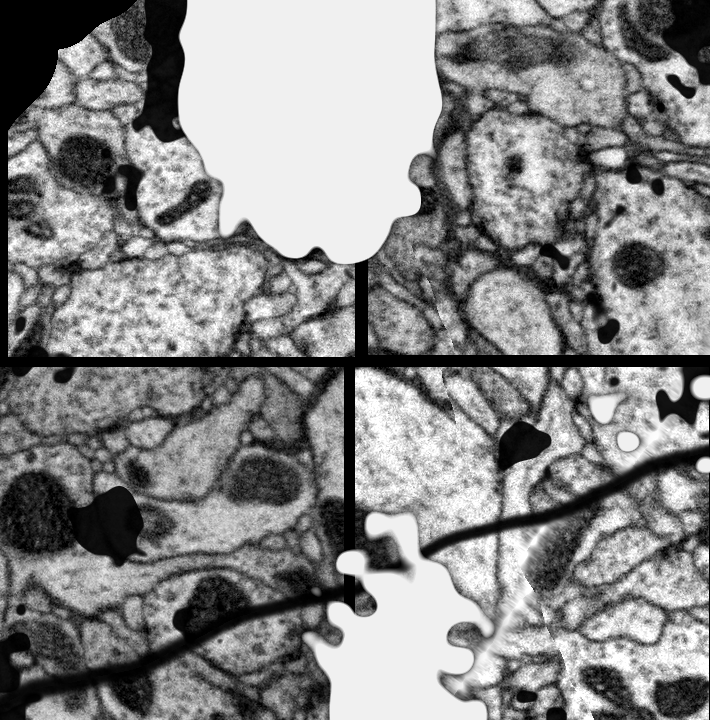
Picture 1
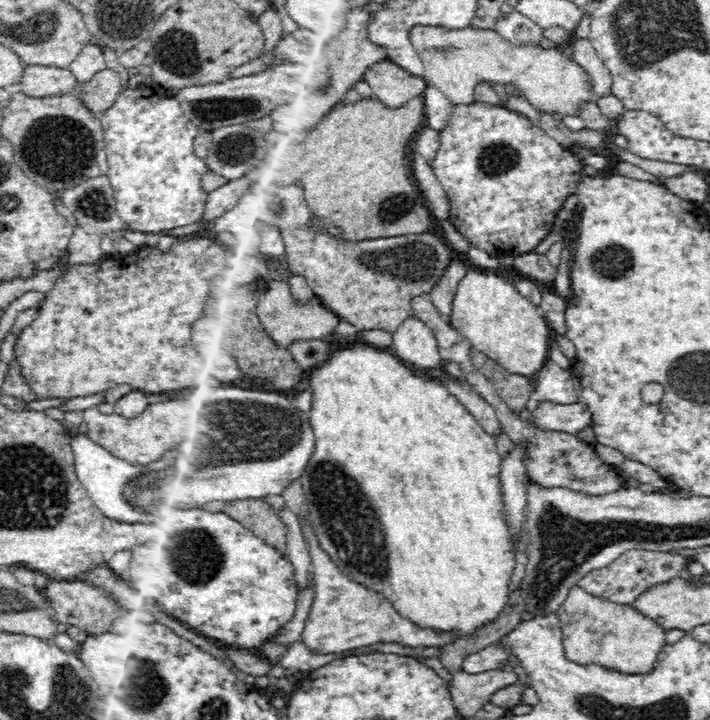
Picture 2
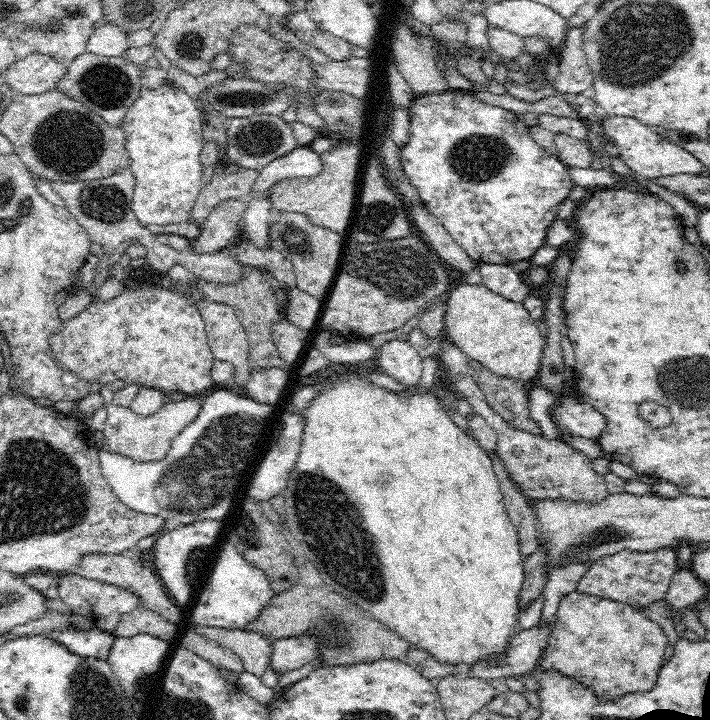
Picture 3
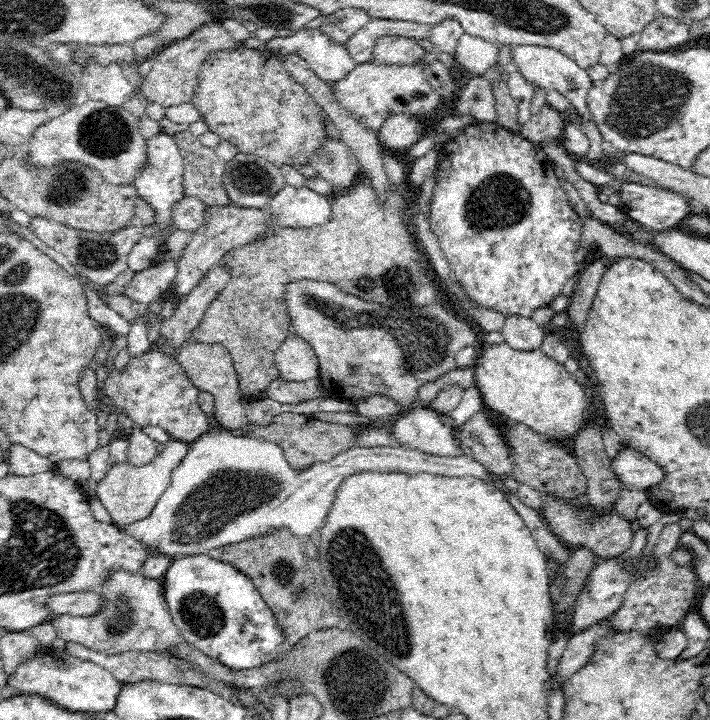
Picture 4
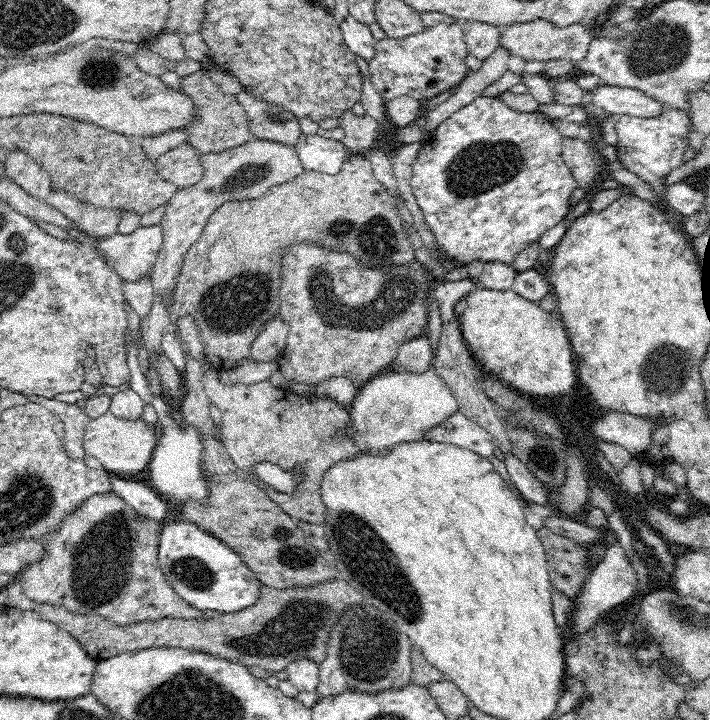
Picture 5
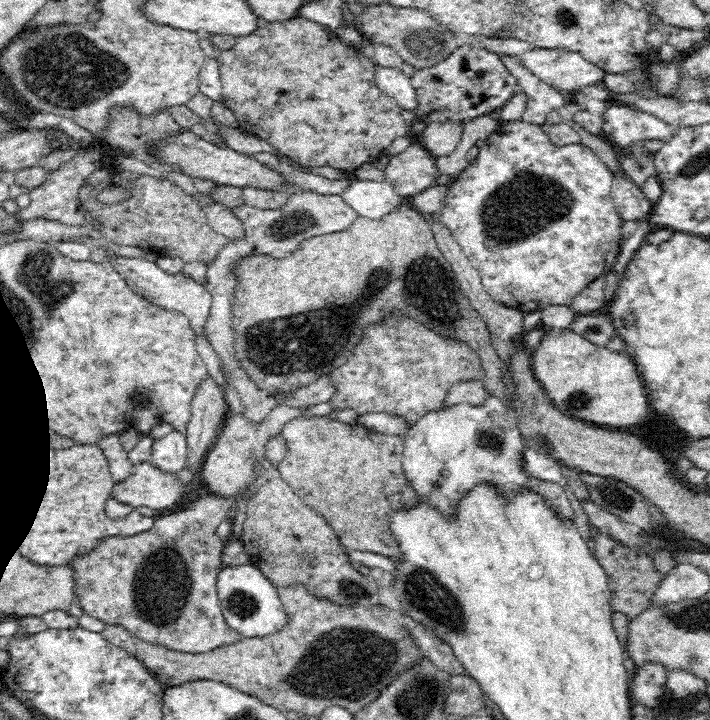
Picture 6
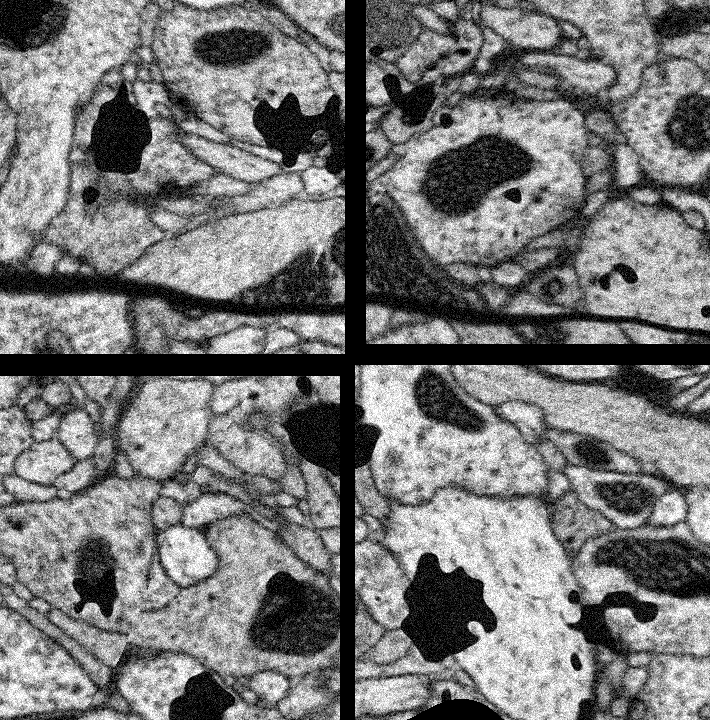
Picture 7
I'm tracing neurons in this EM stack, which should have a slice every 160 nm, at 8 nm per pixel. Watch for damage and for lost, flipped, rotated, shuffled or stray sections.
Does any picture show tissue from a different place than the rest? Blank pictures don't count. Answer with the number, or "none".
none

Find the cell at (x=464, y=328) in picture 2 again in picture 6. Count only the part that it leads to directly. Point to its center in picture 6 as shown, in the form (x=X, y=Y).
(x=587, y=381)

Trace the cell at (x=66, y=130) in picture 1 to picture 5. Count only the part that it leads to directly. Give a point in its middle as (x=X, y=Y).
(x=99, y=167)

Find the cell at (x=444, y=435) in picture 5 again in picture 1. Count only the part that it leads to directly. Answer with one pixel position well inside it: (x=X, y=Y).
(x=265, y=491)

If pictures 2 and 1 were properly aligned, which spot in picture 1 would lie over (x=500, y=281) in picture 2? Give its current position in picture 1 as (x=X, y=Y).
(x=523, y=284)

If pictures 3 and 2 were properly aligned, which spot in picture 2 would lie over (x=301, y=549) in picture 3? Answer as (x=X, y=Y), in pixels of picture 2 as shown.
(x=319, y=546)

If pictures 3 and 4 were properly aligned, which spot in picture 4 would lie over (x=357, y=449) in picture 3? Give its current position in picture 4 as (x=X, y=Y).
(x=384, y=497)

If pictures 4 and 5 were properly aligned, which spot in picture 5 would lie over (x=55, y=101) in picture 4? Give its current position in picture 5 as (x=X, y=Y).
(x=42, y=37)

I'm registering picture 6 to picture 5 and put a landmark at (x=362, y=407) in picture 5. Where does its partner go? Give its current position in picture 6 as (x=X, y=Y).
(x=424, y=430)

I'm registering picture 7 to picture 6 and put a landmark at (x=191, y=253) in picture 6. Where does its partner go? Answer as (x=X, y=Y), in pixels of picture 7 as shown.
(x=112, y=246)

